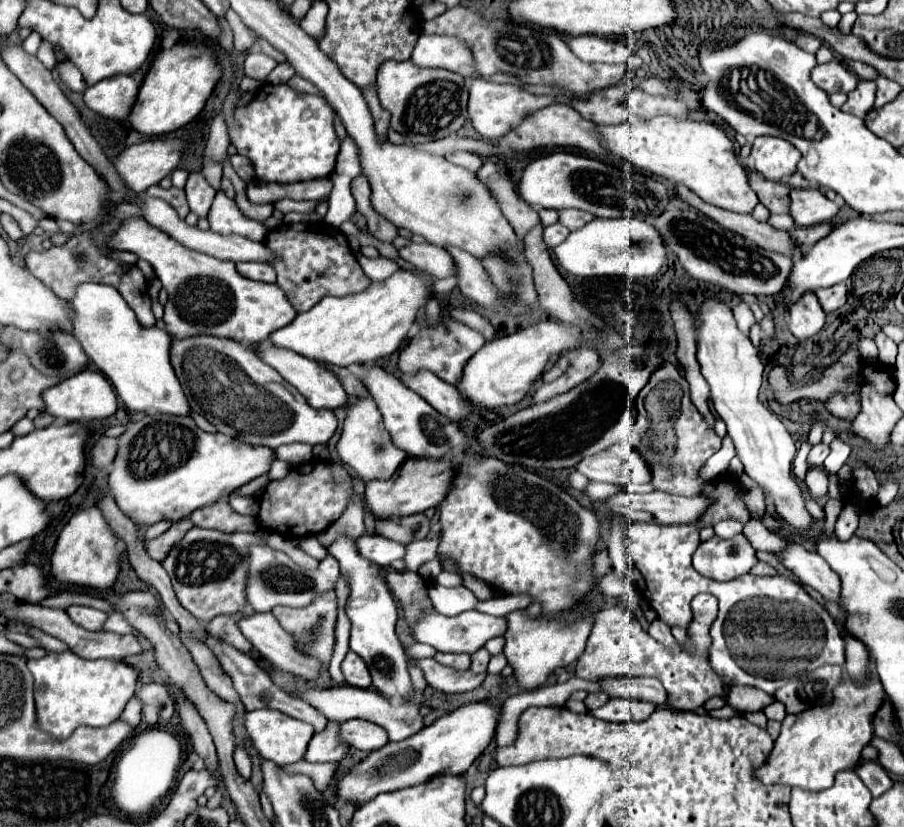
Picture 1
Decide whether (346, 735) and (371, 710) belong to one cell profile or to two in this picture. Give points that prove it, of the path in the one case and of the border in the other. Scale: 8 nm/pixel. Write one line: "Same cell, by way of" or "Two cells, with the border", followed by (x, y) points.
Two cells, with the border (340, 724), (351, 719), (366, 719), (371, 721), (371, 723), (375, 723), (375, 725), (380, 725), (387, 731), (389, 742)

